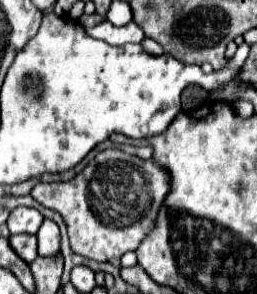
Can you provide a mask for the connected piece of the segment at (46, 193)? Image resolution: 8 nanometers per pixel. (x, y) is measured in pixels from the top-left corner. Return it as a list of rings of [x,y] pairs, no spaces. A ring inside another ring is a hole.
[[[103,150],[73,180],[49,182],[49,184],[41,182],[31,190],[31,196],[39,204],[43,204],[51,210],[57,210],[63,216],[67,230],[69,230],[69,240],[71,240],[73,252],[99,260],[99,262],[107,262],[113,258],[121,258],[129,250],[137,250],[137,246],[141,244],[145,234],[153,228],[155,216],[157,216],[159,206],[165,200],[167,192],[169,192],[169,176],[151,160],[141,160],[137,156],[129,156],[121,150]]]

